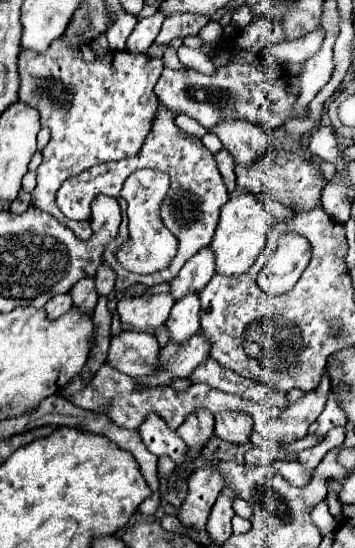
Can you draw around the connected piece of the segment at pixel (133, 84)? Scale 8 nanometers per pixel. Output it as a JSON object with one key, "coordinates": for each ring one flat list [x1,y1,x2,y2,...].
{"coordinates":[[63,37,55,39,45,53,31,49,21,49,19,53,19,101,35,107,41,125,51,129,31,201,73,229,79,239,91,237,91,223,63,217,61,209,57,209,55,193,67,177,93,165,131,157,141,149,149,123,155,117,157,97,153,87,163,67,163,59,133,55,129,51,107,51,97,55,93,63,85,63,81,49,71,47]]}

